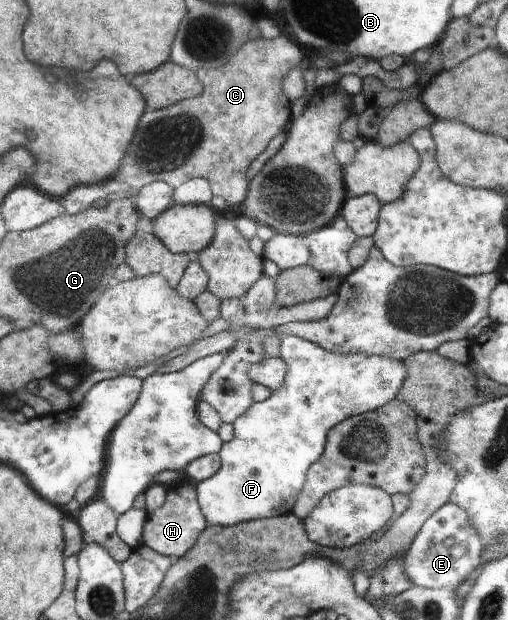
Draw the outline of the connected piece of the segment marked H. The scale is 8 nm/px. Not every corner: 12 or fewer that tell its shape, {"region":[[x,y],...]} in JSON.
{"region":[[186,478],[149,514],[143,544],[180,559],[208,526]]}

